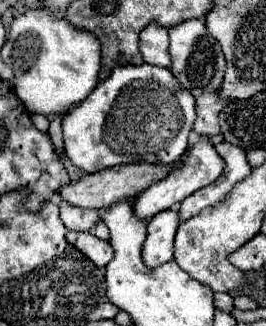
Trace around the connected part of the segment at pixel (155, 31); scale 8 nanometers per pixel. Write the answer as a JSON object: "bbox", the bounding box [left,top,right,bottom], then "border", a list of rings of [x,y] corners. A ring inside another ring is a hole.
{"bbox":[140,22,170,68],"border":[[[150,22],[142,32],[140,32],[140,52],[144,56],[144,62],[154,66],[170,68],[170,57],[166,56],[168,48],[168,28]]]}

